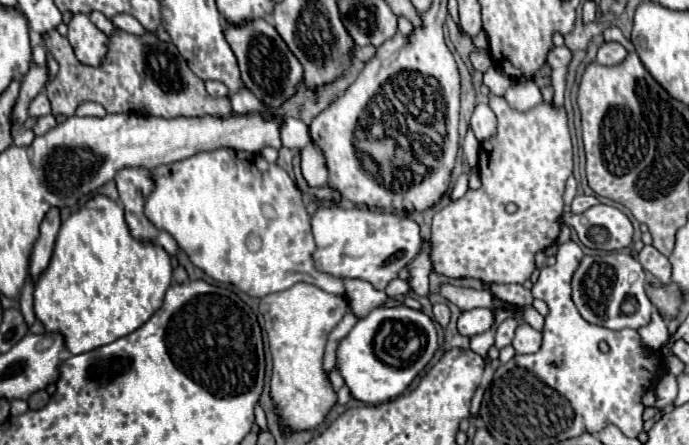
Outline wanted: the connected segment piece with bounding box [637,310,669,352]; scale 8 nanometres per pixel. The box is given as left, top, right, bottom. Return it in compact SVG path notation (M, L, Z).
M655 310L653 316L651 316L651 322L641 326L639 330L639 336L641 336L641 342L647 346L647 348L653 348L655 352L669 340L669 334L667 334L667 318Z

